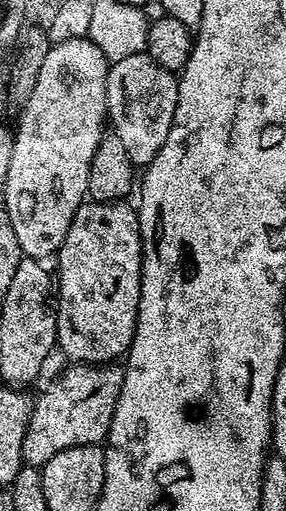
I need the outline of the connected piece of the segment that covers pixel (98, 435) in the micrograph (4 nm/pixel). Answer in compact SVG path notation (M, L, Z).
M71 364L68 370L56 382L51 382L43 390L43 395L34 401L31 409L31 420L27 425L23 460L28 466L43 467L57 452L65 452L65 448L93 446L102 443L113 424L117 400L123 387L122 369L115 364Z

